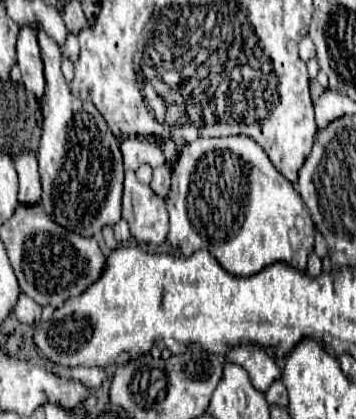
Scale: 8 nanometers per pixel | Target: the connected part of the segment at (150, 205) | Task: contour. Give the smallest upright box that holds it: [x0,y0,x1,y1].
[122,170,168,244]

